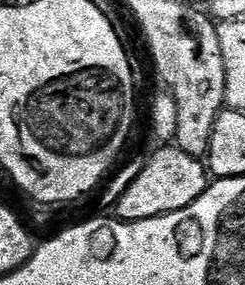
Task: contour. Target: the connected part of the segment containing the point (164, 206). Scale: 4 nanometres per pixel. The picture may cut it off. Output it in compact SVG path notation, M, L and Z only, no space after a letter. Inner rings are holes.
M162 144L142 166L142 171L126 186L118 198L116 217L120 222L152 220L188 208L208 189L212 175L202 158L194 158L176 144Z

